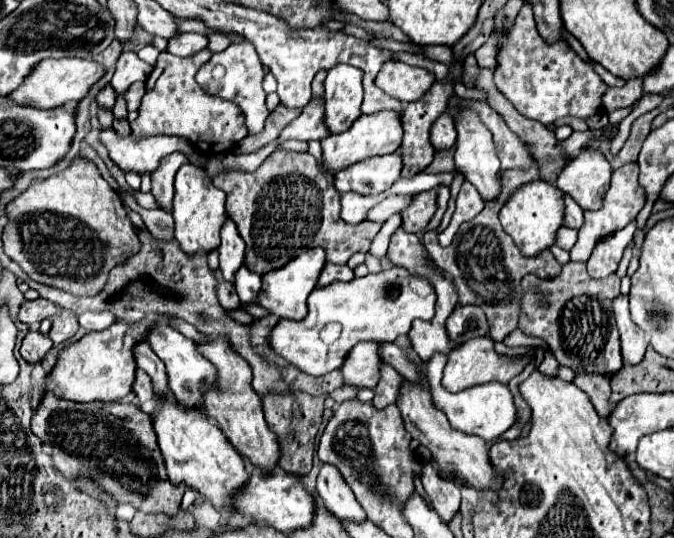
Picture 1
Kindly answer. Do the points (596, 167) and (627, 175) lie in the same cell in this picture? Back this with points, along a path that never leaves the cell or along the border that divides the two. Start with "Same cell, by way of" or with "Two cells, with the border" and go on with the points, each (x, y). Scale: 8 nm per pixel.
Two cells, with the border (584, 212), (598, 211), (599, 209), (602, 209), (605, 195), (607, 194), (607, 191), (610, 187), (610, 178), (612, 178), (612, 172), (614, 170)

